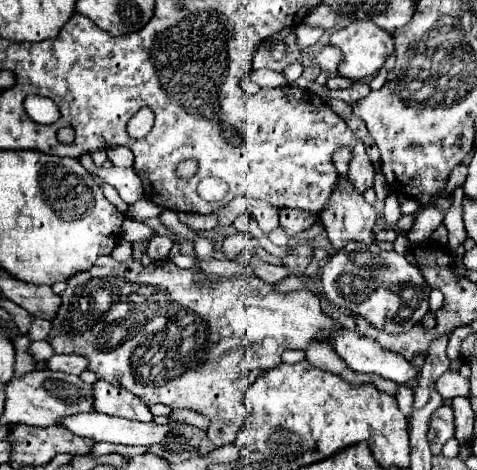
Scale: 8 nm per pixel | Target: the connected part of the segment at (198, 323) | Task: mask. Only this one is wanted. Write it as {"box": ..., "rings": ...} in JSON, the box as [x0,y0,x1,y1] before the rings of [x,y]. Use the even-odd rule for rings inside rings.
{"box":[48,254,370,446],"rings":[[[108,254],[98,256],[96,264],[88,272],[70,276],[68,288],[60,294],[60,298],[62,304],[52,318],[52,332],[48,336],[48,344],[54,348],[54,352],[86,356],[88,370],[110,384],[130,390],[146,406],[164,404],[172,410],[188,408],[208,416],[210,425],[206,433],[214,446],[226,446],[236,438],[236,432],[242,428],[248,414],[246,390],[260,376],[260,372],[280,364],[284,350],[302,348],[306,350],[308,362],[316,368],[340,374],[352,384],[370,382],[368,374],[348,370],[344,360],[336,356],[334,348],[326,340],[320,340],[320,330],[334,332],[338,324],[322,314],[320,300],[310,290],[278,292],[272,284],[258,276],[228,278],[208,274],[200,268],[182,270],[170,260],[142,266],[140,260],[128,258],[118,262]],[[200,276],[206,278],[202,284],[196,282]]]}

